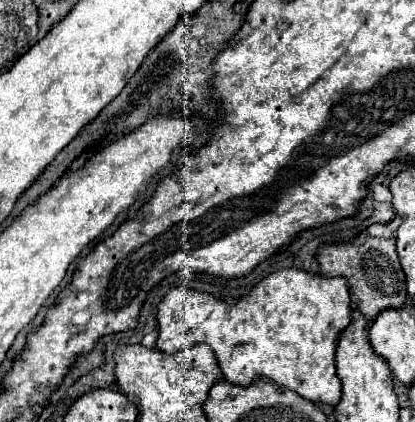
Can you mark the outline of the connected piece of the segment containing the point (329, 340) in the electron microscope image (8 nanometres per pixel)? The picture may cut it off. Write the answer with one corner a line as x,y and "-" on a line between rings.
284,268
260,284
254,290
240,298
234,306
228,306
224,300
218,300
204,292
174,288
170,290
158,306
158,342
156,348
164,354
178,354
182,350
190,350
200,342
212,346
216,360
224,372
224,378
230,384
250,386
254,380
266,378
274,384
298,392
302,398
310,402
322,402
336,406
340,402
340,380
336,376
334,354
338,346
338,338
342,330
350,322
350,294
346,278
324,278
316,274
308,274
296,268

